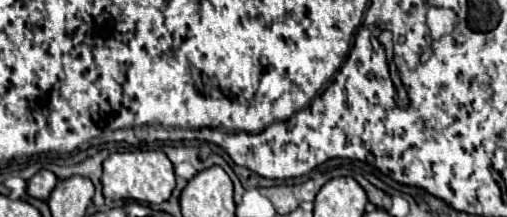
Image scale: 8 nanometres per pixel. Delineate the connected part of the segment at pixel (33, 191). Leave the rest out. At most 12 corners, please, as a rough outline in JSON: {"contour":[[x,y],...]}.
{"contour":[[39,170],[27,182],[27,194],[47,200],[57,184],[49,170]]}

